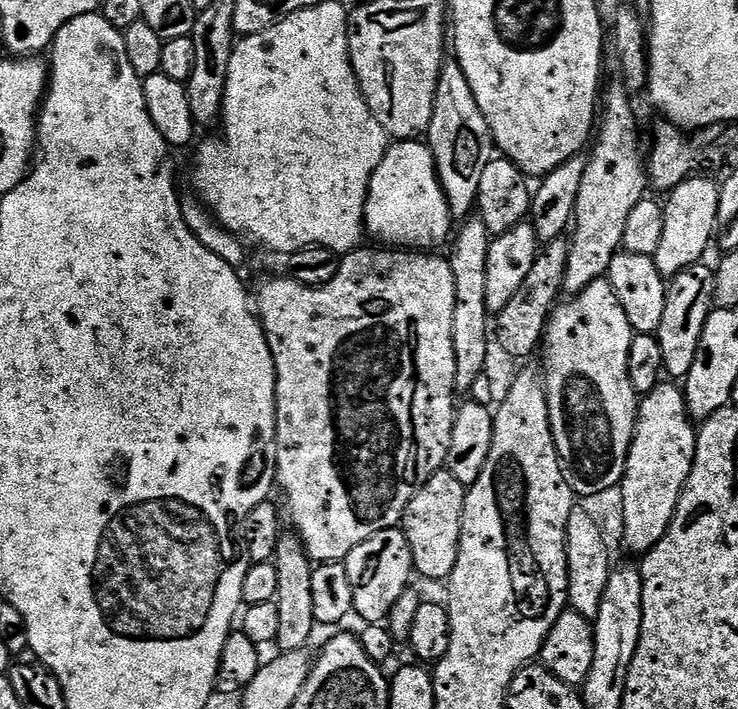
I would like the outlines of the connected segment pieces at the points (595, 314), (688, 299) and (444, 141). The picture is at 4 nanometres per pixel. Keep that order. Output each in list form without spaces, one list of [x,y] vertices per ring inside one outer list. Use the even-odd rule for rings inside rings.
[[[606,278],[590,282],[586,290],[566,300],[548,317],[548,324],[544,328],[542,379],[548,417],[560,465],[573,493],[577,497],[600,496],[611,488],[613,491],[624,479],[628,451],[636,433],[638,397],[634,386],[630,386],[628,374],[630,342],[634,333],[626,318],[626,310],[622,310],[622,302],[618,302],[618,294],[614,294]]]
[[[701,262],[690,266],[671,277],[668,284],[666,310],[662,313],[660,329],[654,335],[662,346],[664,371],[669,377],[683,378],[690,374],[690,366],[694,366],[694,354],[698,354],[698,342],[702,338],[702,330],[706,326],[709,314],[714,311],[712,295],[716,274],[706,265],[707,263]]]
[[[455,58],[445,59],[440,71],[436,108],[432,112],[426,143],[432,150],[436,173],[448,200],[448,208],[453,217],[467,217],[476,206],[482,170],[486,170],[488,163],[494,159],[494,145],[486,118],[482,110],[478,110],[478,98],[474,98],[474,90],[470,90],[470,82],[466,82],[466,74],[462,74],[462,66]]]

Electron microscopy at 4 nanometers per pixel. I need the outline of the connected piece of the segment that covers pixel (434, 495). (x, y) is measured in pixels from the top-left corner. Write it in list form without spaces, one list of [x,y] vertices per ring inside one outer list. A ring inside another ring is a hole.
[[[441,470],[420,487],[414,498],[410,498],[410,506],[406,506],[404,511],[402,527],[406,542],[410,542],[412,567],[417,577],[425,576],[428,580],[444,582],[454,570],[454,562],[458,562],[465,495],[465,484],[458,482],[454,474]]]

